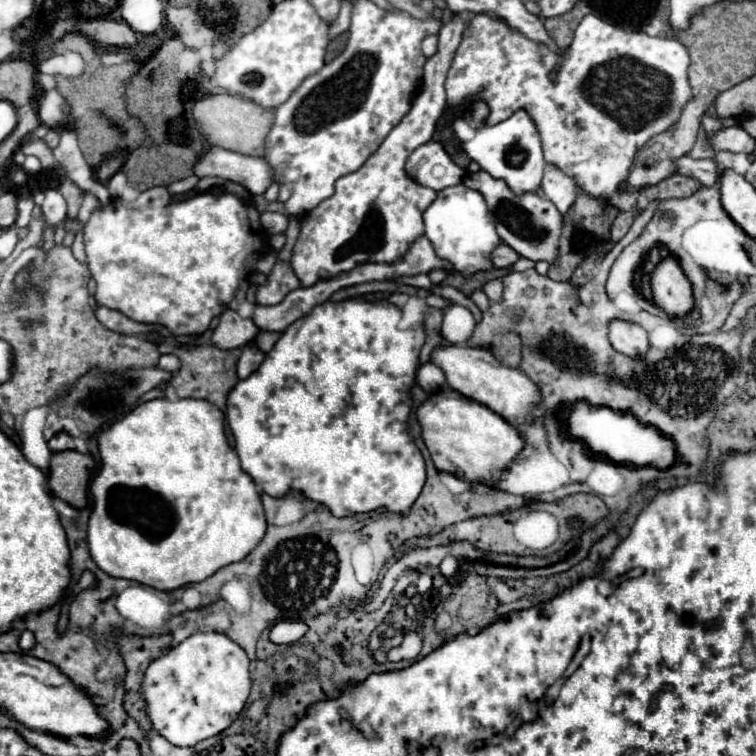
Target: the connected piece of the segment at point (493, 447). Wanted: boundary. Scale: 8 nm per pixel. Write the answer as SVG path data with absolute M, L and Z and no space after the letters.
M454 391L434 393L416 411L416 417L422 425L422 437L436 469L452 473L470 485L494 487L494 483L498 483L502 473L524 449L524 439L516 427L506 423L492 409L486 409L486 405L478 405Z

